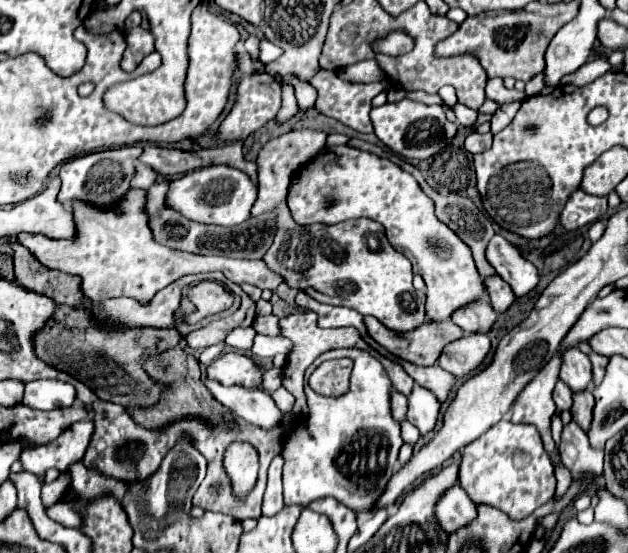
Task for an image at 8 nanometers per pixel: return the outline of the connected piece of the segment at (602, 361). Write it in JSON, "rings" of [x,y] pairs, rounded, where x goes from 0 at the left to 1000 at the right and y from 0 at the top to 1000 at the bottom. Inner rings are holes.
{"rings":[[[943,640],[939,655],[943,655],[943,680],[946,680],[946,694],[943,698],[952,698],[959,691],[959,684],[962,684],[962,665],[968,658],[968,647],[955,644],[955,640]]]}

